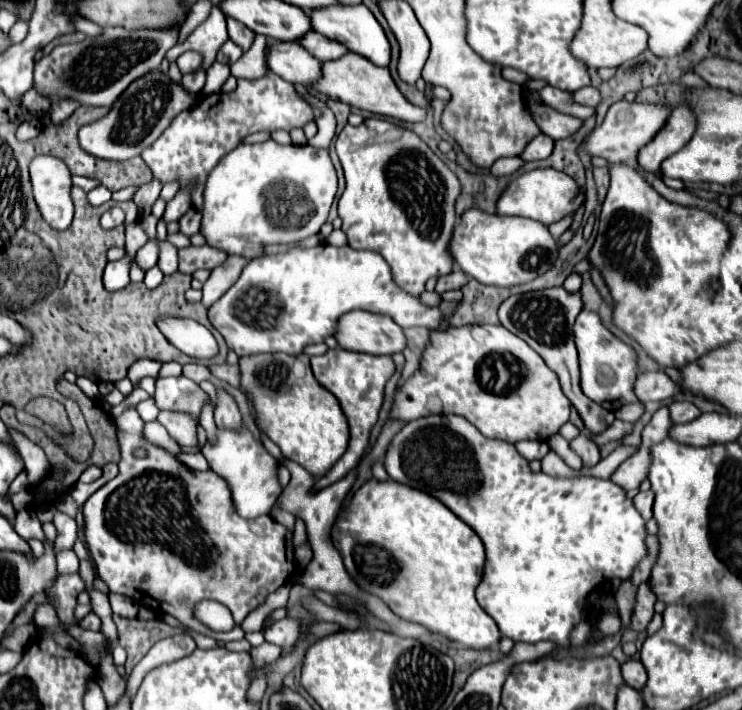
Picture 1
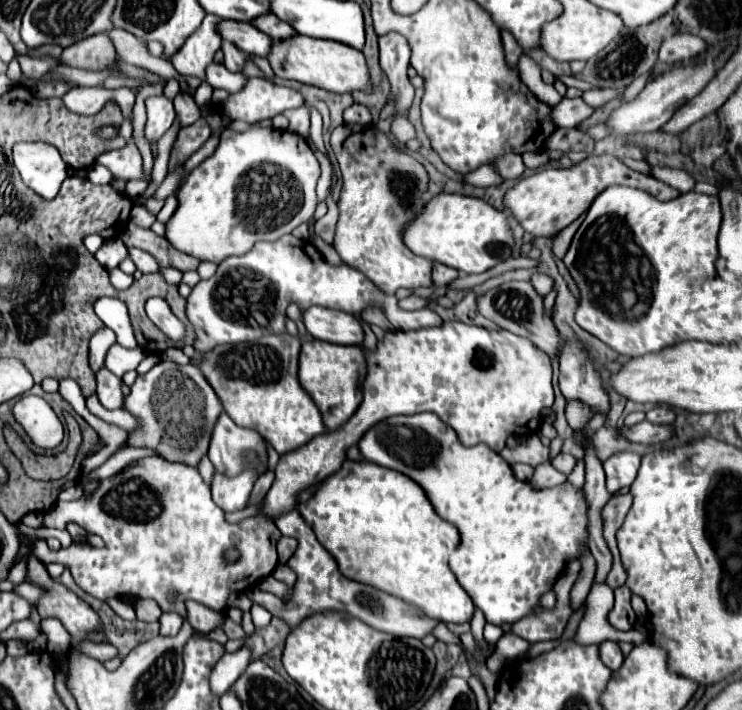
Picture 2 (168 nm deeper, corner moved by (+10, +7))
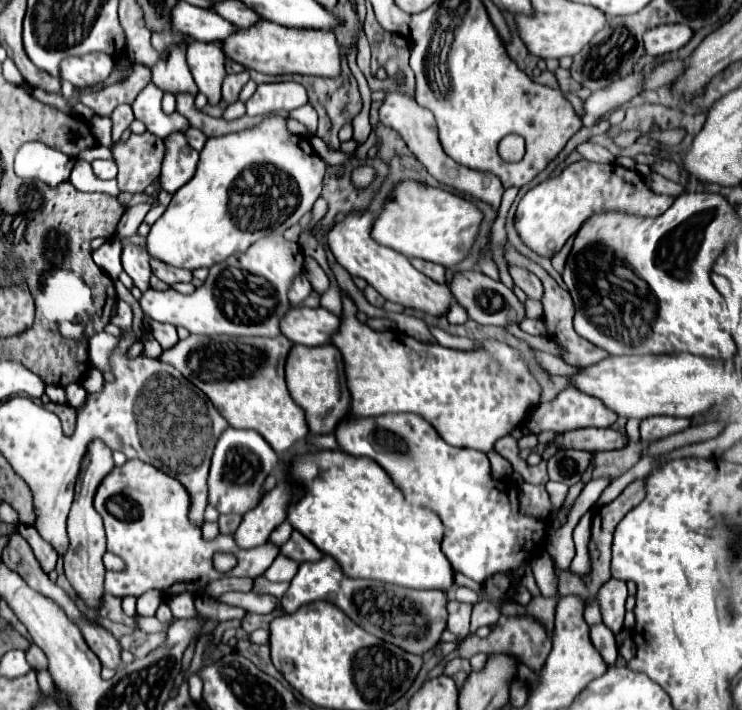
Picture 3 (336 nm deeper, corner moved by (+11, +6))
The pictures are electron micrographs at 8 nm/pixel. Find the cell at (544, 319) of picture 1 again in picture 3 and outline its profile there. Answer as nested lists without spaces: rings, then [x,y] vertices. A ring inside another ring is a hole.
[[[459,272],[455,274],[451,282],[453,298],[467,310],[469,318],[473,318],[479,324],[491,324],[491,326],[509,326],[509,324],[521,324],[525,320],[525,304],[513,294],[511,288],[507,288],[503,282],[493,280],[481,272]]]

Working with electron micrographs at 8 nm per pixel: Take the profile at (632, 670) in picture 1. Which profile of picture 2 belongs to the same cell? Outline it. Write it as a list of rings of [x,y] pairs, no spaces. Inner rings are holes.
[[[604,641],[604,643],[598,645],[598,649],[600,649],[600,659],[602,659],[612,671],[620,669],[624,657],[622,657],[622,651],[620,651],[618,643],[614,643],[614,641]]]

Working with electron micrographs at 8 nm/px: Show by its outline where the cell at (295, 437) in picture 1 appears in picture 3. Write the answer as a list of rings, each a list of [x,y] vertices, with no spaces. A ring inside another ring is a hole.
[[[191,334],[185,340],[179,340],[171,350],[165,350],[161,354],[161,360],[181,370],[185,378],[189,378],[197,388],[201,388],[213,406],[221,412],[223,418],[233,428],[251,428],[257,430],[269,446],[277,454],[289,452],[297,442],[303,442],[309,436],[309,426],[305,420],[305,410],[297,406],[287,390],[285,384],[285,358],[289,350],[293,348],[293,342],[285,338],[283,334],[277,338],[233,338],[233,336],[213,336],[213,338],[201,338]]]

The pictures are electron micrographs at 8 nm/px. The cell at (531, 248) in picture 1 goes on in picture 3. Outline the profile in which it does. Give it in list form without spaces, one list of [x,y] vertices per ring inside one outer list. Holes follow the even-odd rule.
[[[405,180],[385,202],[385,208],[379,212],[371,234],[379,244],[389,246],[409,258],[421,258],[451,268],[471,254],[471,248],[479,236],[481,220],[483,212],[473,202],[441,188]]]

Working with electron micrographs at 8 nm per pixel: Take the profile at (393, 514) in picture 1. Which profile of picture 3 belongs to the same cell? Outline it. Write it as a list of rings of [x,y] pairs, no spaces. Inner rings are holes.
[[[319,450],[301,458],[297,474],[309,482],[309,494],[289,510],[287,520],[321,552],[333,556],[345,576],[453,594],[455,572],[441,552],[443,522],[437,514],[409,504],[377,462],[353,458],[343,450]]]

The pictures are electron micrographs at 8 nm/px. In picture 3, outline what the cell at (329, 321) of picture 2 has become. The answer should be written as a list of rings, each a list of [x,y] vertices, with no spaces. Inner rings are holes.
[[[323,306],[299,310],[291,308],[289,314],[285,314],[285,322],[281,322],[281,332],[295,344],[325,346],[331,344],[331,338],[337,334],[339,326],[339,316],[325,310]]]

